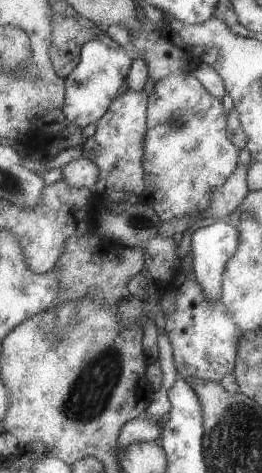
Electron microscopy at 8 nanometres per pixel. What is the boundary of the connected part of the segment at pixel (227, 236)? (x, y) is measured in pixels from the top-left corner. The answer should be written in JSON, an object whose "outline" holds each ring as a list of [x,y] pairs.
{"outline":[[[216,221],[204,228],[198,228],[192,238],[192,264],[198,286],[206,292],[206,298],[218,300],[221,296],[220,278],[224,264],[238,244],[236,227],[225,221]]]}

